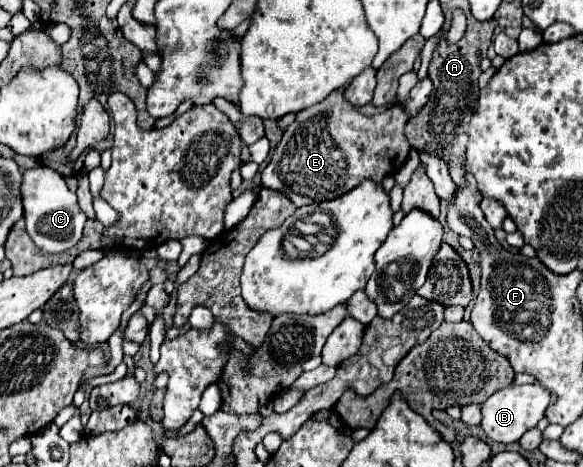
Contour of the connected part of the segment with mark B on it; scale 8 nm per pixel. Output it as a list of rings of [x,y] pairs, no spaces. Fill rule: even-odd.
[[[538,383],[508,385],[508,387],[496,391],[490,399],[486,399],[482,403],[482,423],[480,425],[492,441],[508,445],[508,443],[518,441],[528,429],[538,425],[538,421],[544,417],[548,403],[550,403],[550,393]]]

